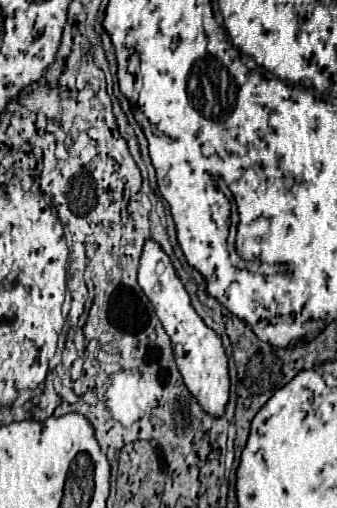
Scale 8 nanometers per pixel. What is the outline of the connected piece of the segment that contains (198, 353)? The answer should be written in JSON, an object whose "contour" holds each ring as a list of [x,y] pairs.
{"contour":[[[148,240],[142,250],[140,268],[138,268],[138,284],[144,290],[144,294],[148,296],[148,300],[152,302],[166,334],[172,340],[174,358],[176,358],[176,364],[178,364],[178,370],[184,378],[186,388],[200,402],[204,412],[208,412],[214,418],[222,418],[228,398],[230,398],[228,358],[224,354],[222,340],[194,312],[194,308],[190,304],[190,296],[184,290],[182,282],[178,280],[170,258],[152,240]]]}

